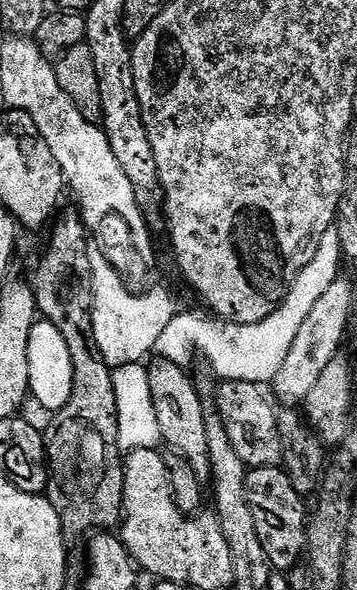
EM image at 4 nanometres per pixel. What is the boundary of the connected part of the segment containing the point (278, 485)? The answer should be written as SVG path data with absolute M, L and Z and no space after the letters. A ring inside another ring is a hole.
M253 467L247 472L245 493L249 497L249 509L253 509L253 522L257 529L257 537L265 548L269 561L276 572L288 573L304 558L307 550L307 524L309 507L289 481L284 468Z

